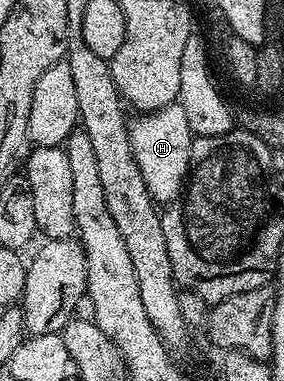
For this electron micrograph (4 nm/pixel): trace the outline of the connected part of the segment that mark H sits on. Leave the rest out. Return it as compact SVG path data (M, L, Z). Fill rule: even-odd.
M176 101L136 116L137 119L128 123L135 164L139 164L143 184L147 184L154 202L168 204L180 195L189 172L189 149L195 135L187 124L187 112L183 112L180 101Z

